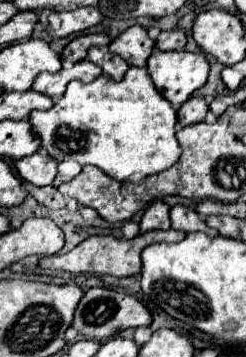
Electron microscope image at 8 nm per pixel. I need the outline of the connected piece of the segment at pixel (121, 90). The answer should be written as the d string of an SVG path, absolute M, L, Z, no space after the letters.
M131 66L121 82L115 82L111 76L101 74L93 82L79 82L71 80L63 98L45 112L31 112L31 124L41 136L41 148L53 156L55 160L75 160L79 164L91 164L101 168L105 174L109 174L115 180L129 180L135 176L149 176L157 174L161 170L171 168L177 158L181 156L181 148L175 138L175 124L177 124L177 112L173 106L157 92L153 86L151 76L145 68Z

